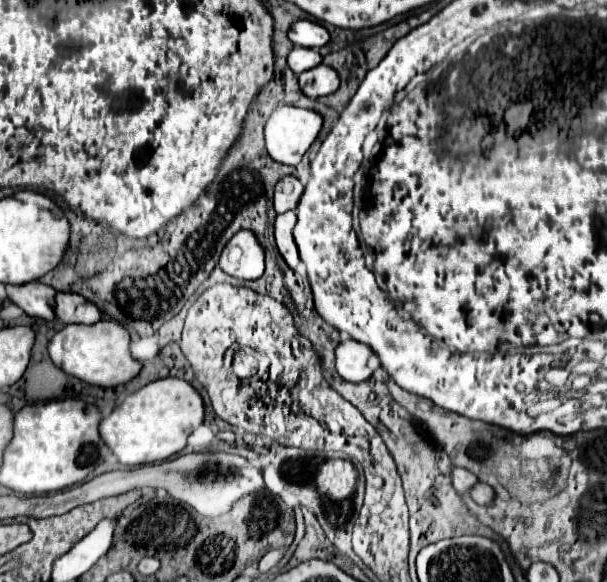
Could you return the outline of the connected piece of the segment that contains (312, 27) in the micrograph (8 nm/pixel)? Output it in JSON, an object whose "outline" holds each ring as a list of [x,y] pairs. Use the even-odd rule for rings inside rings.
{"outline":[[[297,20],[295,24],[291,24],[289,28],[289,40],[295,46],[303,46],[303,48],[321,48],[329,42],[329,32],[327,28],[323,28],[317,22],[311,20]]]}

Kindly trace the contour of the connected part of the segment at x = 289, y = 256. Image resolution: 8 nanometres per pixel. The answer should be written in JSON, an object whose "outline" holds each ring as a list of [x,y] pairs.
{"outline":[[[283,212],[283,214],[277,214],[275,216],[275,242],[277,242],[277,248],[281,252],[281,256],[285,258],[285,262],[295,270],[297,264],[299,264],[299,252],[297,252],[297,246],[295,246],[295,240],[293,240],[293,226],[297,222],[297,216],[295,212]]]}

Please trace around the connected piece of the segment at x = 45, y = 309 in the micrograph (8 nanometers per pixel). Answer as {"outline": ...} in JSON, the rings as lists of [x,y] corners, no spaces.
{"outline":[[[31,282],[23,286],[7,286],[7,294],[31,318],[41,318],[45,322],[55,320],[55,288]]]}

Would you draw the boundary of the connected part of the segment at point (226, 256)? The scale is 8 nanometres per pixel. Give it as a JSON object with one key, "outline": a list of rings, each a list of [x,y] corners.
{"outline":[[[249,230],[235,234],[223,248],[219,268],[237,280],[257,280],[265,270],[263,248]]]}

